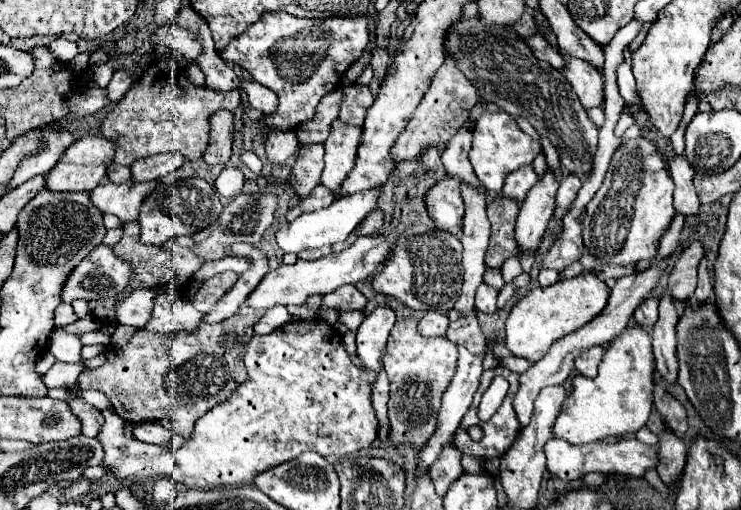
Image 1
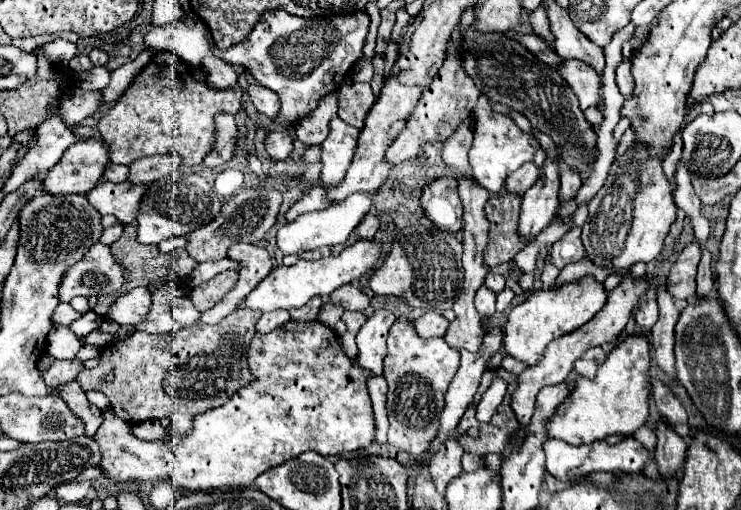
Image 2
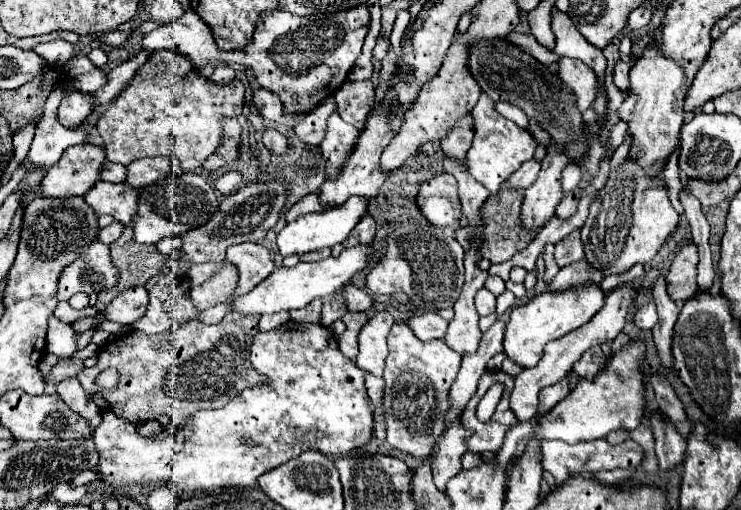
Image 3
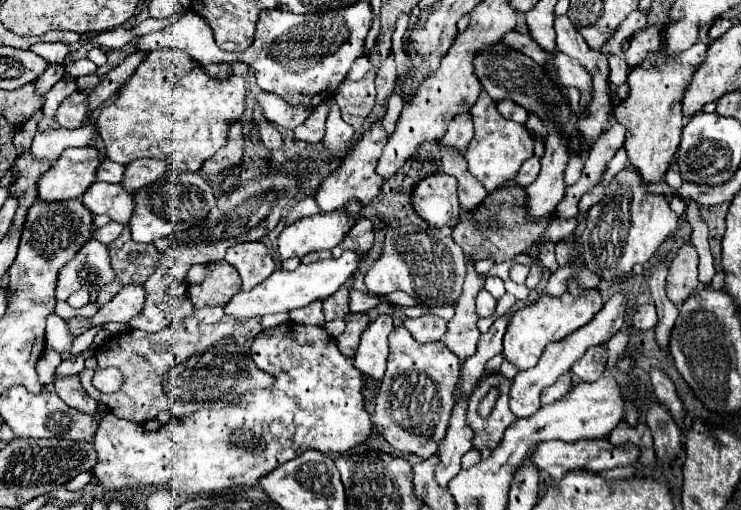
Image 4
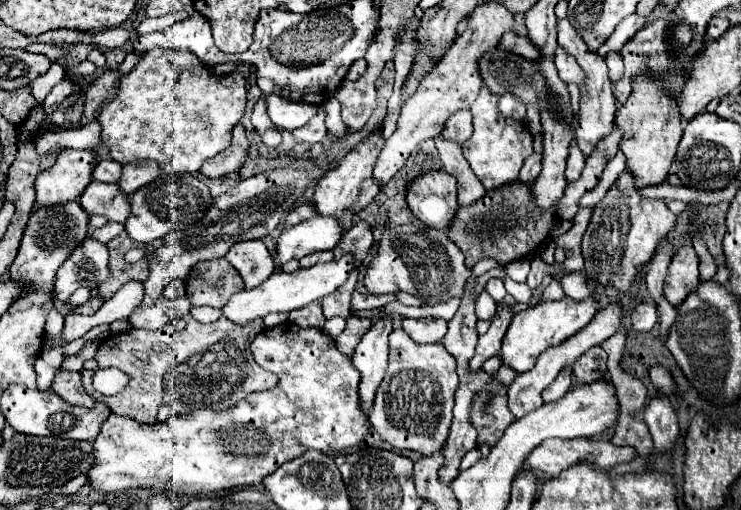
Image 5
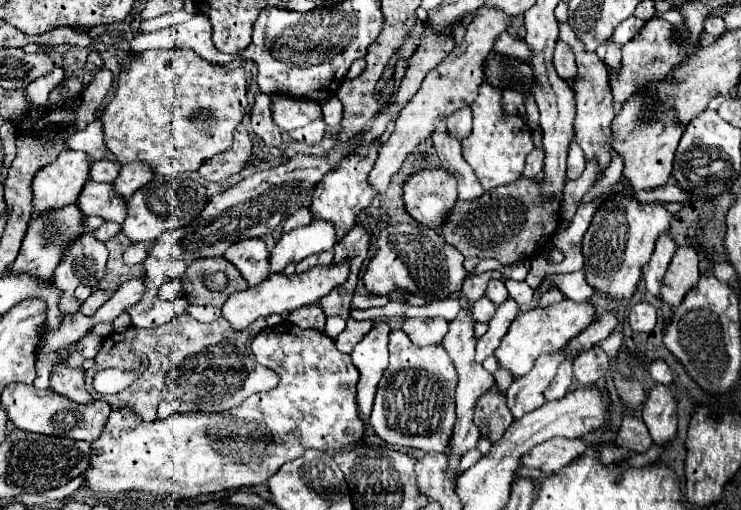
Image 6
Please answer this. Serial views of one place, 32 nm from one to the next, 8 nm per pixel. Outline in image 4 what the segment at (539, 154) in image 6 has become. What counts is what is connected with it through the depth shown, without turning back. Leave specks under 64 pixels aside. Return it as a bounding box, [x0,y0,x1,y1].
[512,156,540,188]

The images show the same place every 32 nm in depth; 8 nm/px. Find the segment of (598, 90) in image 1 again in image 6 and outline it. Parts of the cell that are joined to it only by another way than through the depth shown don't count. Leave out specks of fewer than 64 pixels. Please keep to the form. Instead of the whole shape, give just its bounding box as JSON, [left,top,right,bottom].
[554,40,576,82]

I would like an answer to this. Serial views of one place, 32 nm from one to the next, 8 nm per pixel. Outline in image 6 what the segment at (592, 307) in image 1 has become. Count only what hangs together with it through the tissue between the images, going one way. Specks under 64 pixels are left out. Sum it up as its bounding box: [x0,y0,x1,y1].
[494,298,594,378]

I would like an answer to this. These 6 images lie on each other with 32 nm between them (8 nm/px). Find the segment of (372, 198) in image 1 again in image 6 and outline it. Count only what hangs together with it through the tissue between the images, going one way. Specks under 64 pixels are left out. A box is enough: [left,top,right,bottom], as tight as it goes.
[270,222,336,274]

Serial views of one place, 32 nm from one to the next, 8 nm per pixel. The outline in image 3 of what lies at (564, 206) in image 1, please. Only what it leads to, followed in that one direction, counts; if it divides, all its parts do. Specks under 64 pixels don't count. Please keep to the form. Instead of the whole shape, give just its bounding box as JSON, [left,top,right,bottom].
[562,162,582,194]

